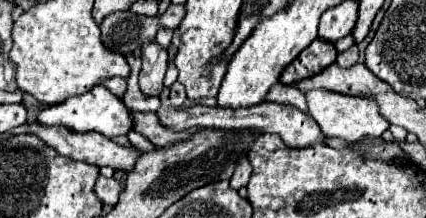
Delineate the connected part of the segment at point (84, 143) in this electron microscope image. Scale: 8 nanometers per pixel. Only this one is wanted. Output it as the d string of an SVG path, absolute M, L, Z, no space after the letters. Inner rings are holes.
M31 122L31 124L25 124L25 126L29 128L29 134L43 140L49 148L57 150L61 156L67 156L67 158L73 158L73 160L83 160L83 162L89 162L89 164L95 164L95 166L111 166L113 170L129 172L131 166L135 164L135 160L141 156L139 150L119 146L119 144L115 144L113 140L105 138L99 132L75 132L75 130L69 130L67 126L41 126L39 122Z

